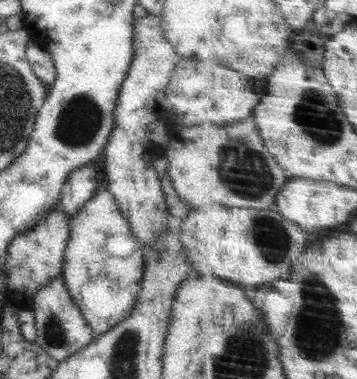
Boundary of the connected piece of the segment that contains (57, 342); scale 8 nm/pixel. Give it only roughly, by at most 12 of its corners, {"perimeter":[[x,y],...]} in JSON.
{"perimeter":[[64,280],[33,296],[35,343],[58,362],[95,336]]}

